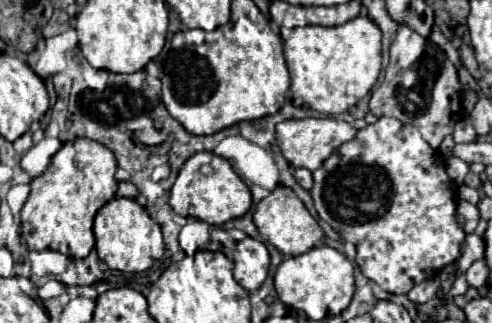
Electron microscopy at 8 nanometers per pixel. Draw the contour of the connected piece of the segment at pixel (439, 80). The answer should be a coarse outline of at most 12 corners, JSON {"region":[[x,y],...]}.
{"region":[[400,25],[370,113],[438,149],[462,87],[430,39]]}

